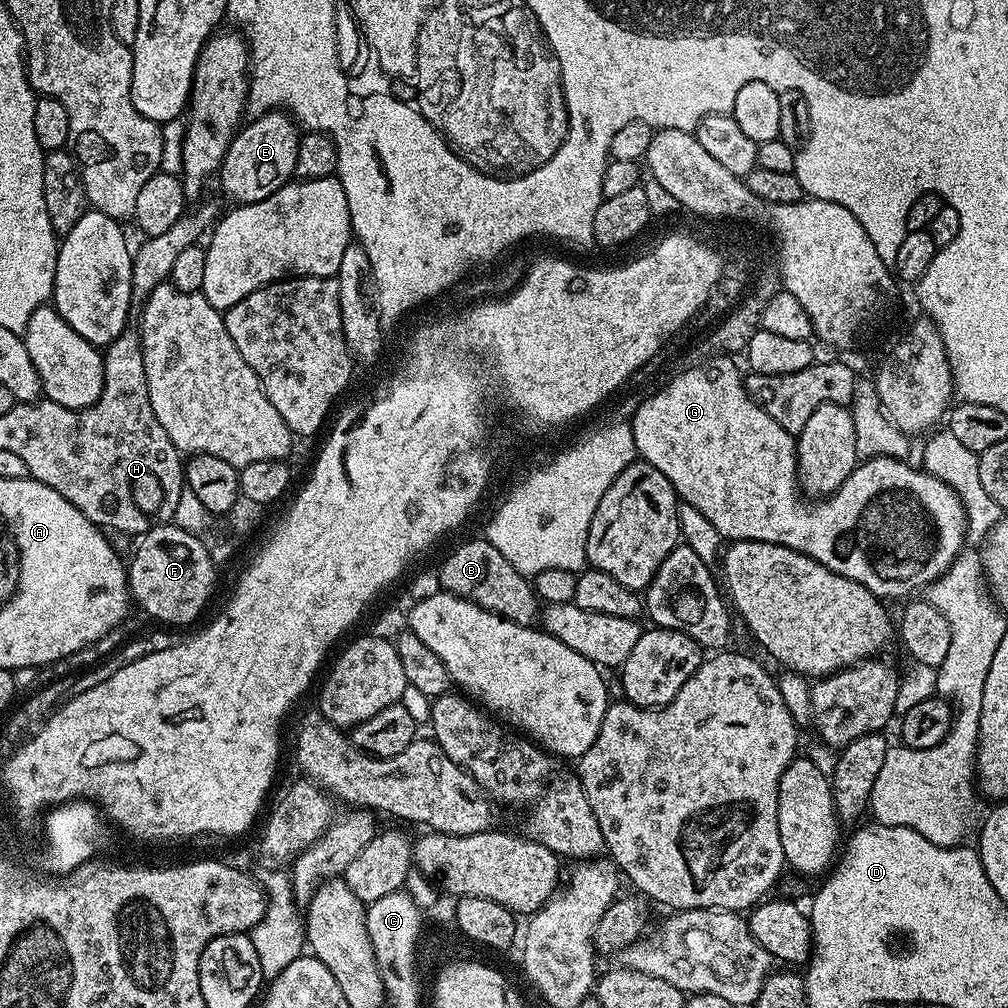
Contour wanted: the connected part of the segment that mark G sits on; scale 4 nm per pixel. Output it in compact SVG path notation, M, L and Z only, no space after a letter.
M719 354L711 360L704 360L701 364L696 364L693 368L685 367L673 378L669 384L664 384L656 393L645 395L644 401L638 406L636 413L630 418L630 427L634 434L634 446L636 447L639 459L646 461L654 470L662 470L666 478L674 486L677 497L683 503L694 506L714 525L714 530L718 530L725 541L733 540L757 540L758 542L770 542L771 544L781 544L795 552L806 554L814 558L814 562L822 562L834 574L842 574L842 578L850 578L850 582L858 582L858 586L866 586L875 596L879 596L881 601L896 600L899 596L903 598L911 597L919 590L927 589L929 584L933 584L947 568L954 563L966 544L966 517L964 514L964 504L961 502L956 491L946 482L934 478L923 467L911 468L904 458L895 456L874 456L864 458L857 463L856 469L838 486L838 490L827 498L803 498L800 487L800 477L796 474L796 442L797 437L793 433L782 430L762 406L758 406L752 400L752 395L748 393L745 377L740 377L740 368L735 364L733 357L728 354Z

